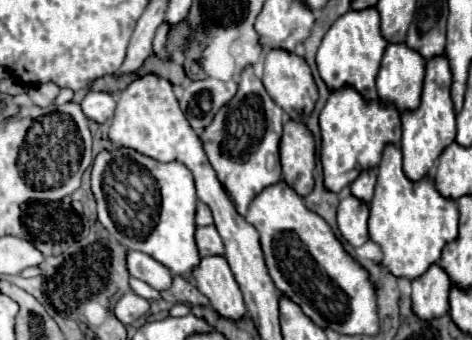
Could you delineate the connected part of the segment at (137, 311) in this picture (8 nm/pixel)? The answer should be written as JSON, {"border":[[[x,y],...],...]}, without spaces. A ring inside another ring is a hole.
{"border":[[[126,292],[126,294],[118,300],[118,304],[116,304],[116,308],[114,308],[116,318],[118,318],[122,324],[132,324],[132,322],[138,320],[140,316],[144,316],[148,310],[150,310],[150,302],[148,302],[146,298],[140,298],[140,296],[134,294],[134,292]]]}

